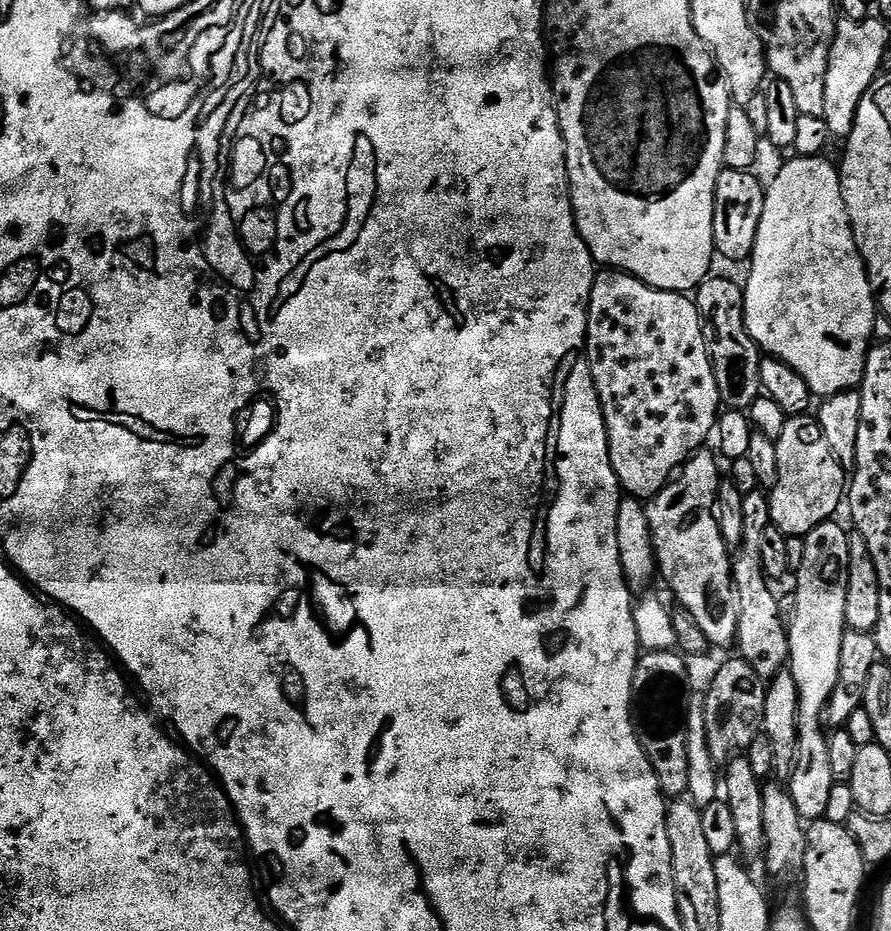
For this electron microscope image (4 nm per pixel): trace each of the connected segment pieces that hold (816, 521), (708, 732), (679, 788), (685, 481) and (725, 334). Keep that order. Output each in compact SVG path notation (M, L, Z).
M796 414L785 419L784 429L776 439L776 454L778 456L777 482L770 488L768 505L772 515L771 527L777 528L789 538L803 538L814 526L824 524L833 519L836 511L842 508L846 496L846 472L834 458L830 446L826 446L826 438L820 429L819 419L808 414Z
M733 658L728 660L716 672L708 693L702 696L704 701L704 737L708 743L708 755L717 765L727 765L734 756L741 755L761 731L764 722L764 707L766 706L765 681L753 670L745 660Z
M645 651L636 662L632 675L632 725L638 742L658 778L660 791L668 798L680 798L688 790L688 759L684 745L684 714L688 710L688 664L679 651L649 652Z
M705 446L699 448L696 452L693 452L683 464L680 465L678 471L669 479L668 483L664 485L663 490L657 492L655 496L651 497L647 501L646 511L648 513L648 529L652 535L652 549L656 552L656 566L659 575L664 575L664 580L668 583L670 591L676 595L675 603L688 611L690 618L694 618L694 622L698 622L699 628L702 630L702 634L706 634L709 645L716 646L716 644L729 644L731 645L736 639L736 626L738 622L738 616L736 609L738 607L738 592L732 583L732 556L730 555L729 541L724 540L722 536L722 530L719 528L719 522L717 520L716 513L716 497L717 492L722 487L722 481L720 481L720 468L716 465L718 456L711 447Z
M709 275L695 289L696 309L702 322L702 334L708 357L718 382L721 405L728 410L747 410L762 395L760 362L762 353L750 338L744 321L744 289L739 288L727 275Z

